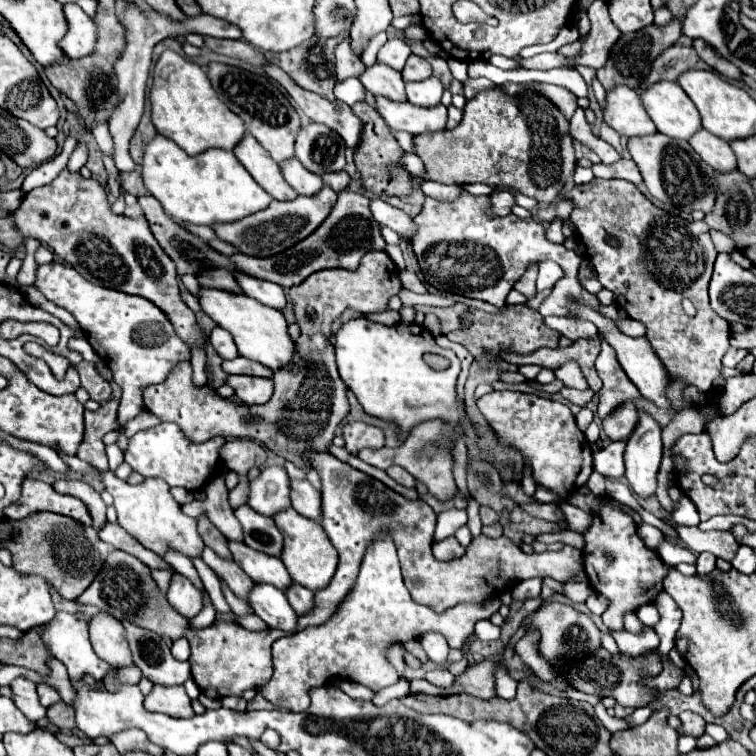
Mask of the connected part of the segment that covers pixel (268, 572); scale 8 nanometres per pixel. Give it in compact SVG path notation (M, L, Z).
M228 540L228 548L232 552L234 562L254 582L266 582L266 584L272 584L280 590L286 590L292 584L292 578L280 558L266 556L264 552L254 552L244 542L234 542L234 540Z

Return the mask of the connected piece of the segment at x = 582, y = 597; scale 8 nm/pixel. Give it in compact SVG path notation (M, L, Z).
M566 582L564 588L566 588L566 596L572 602L586 602L586 598L592 592L592 588L590 588L588 582Z

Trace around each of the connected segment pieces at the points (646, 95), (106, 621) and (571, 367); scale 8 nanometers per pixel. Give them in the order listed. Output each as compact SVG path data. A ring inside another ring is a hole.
M656 82L640 94L640 100L658 132L670 138L688 140L702 128L698 110L690 104L690 98L682 92L682 88L678 88L676 82Z
M98 612L90 620L90 642L94 652L116 668L132 664L132 654L124 638L122 622L114 620L106 612Z
M568 360L560 368L556 368L554 376L558 380L562 380L564 386L570 386L570 388L576 388L576 390L586 390L588 388L588 384L586 384L586 380L582 376L582 370L580 370L576 360Z

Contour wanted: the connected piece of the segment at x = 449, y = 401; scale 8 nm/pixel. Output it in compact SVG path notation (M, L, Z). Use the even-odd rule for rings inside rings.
M356 318L340 326L336 332L336 358L338 370L346 386L356 394L364 412L380 420L400 426L402 440L408 438L412 428L430 418L442 418L456 426L456 436L460 430L466 432L468 458L480 458L476 446L476 436L468 422L464 406L456 398L456 378L460 374L460 360L452 350L444 350L434 342L434 336L418 324L394 324L384 326L370 322L366 318ZM426 352L446 356L452 364L444 372L434 372L422 356Z

